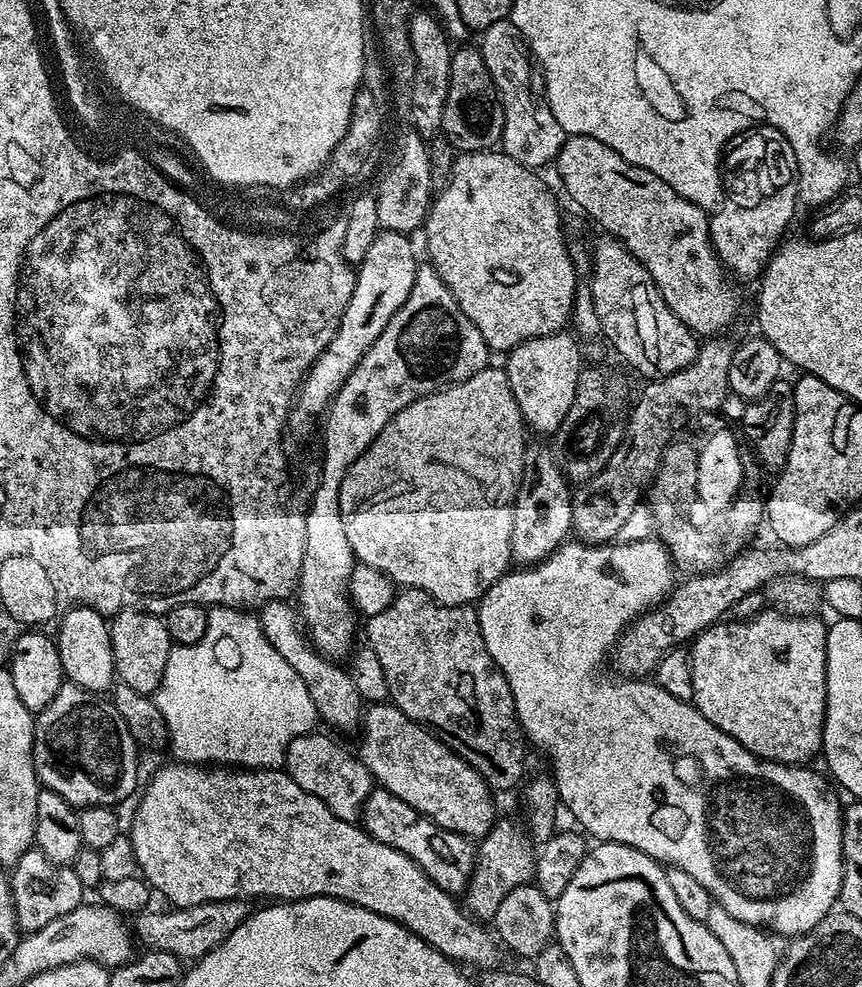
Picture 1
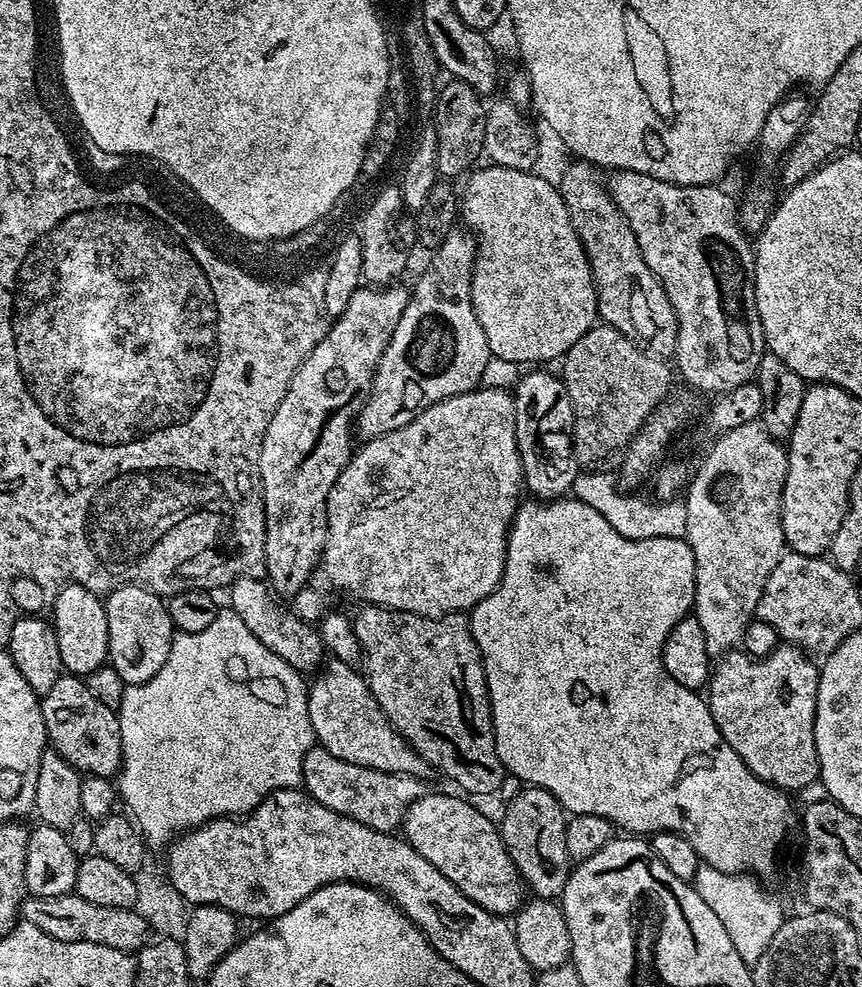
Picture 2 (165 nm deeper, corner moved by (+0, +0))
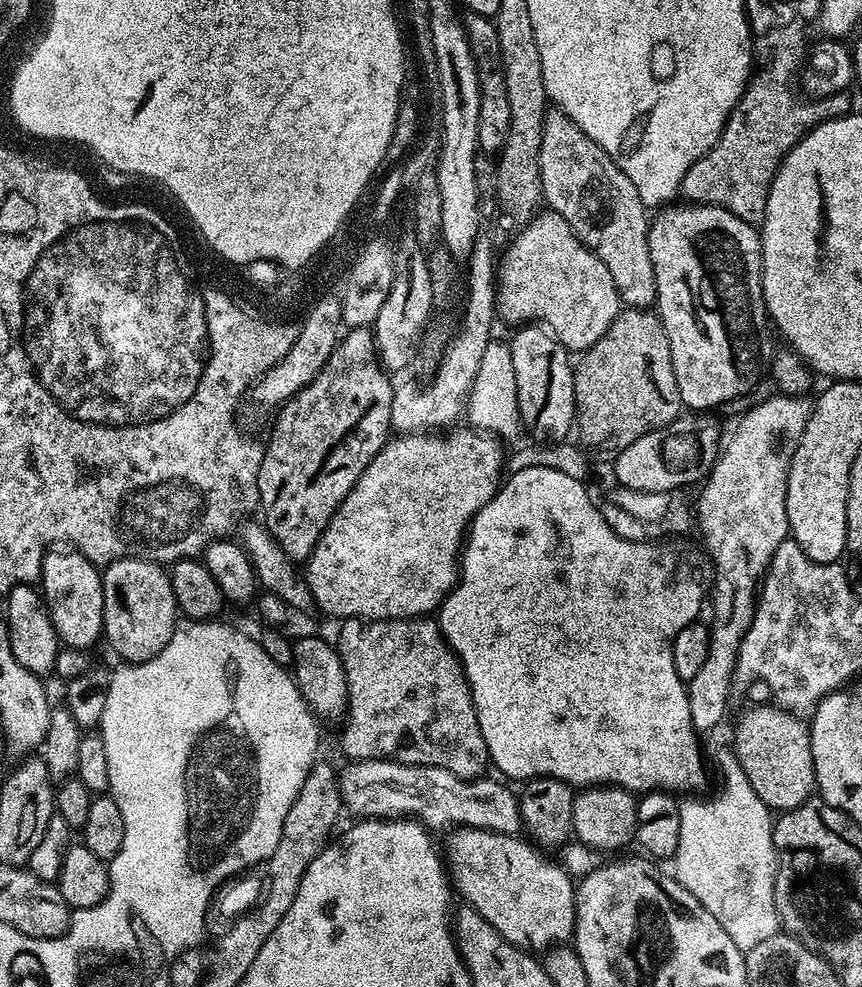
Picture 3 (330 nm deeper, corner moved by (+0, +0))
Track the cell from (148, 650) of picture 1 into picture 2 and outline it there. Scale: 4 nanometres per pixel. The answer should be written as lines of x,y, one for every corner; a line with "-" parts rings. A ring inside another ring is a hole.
123,584
107,593
104,609
108,623
107,663
125,686
150,682
150,678
166,666
172,649
174,629
167,603
141,584

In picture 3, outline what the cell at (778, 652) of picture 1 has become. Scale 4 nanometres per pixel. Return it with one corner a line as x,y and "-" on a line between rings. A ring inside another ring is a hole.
768,704
748,708
741,714
736,724
734,751
738,762
742,762
746,778
750,778
750,786
754,786
754,794
758,794
769,810
783,814
804,804
813,795
816,771
809,725
795,712

